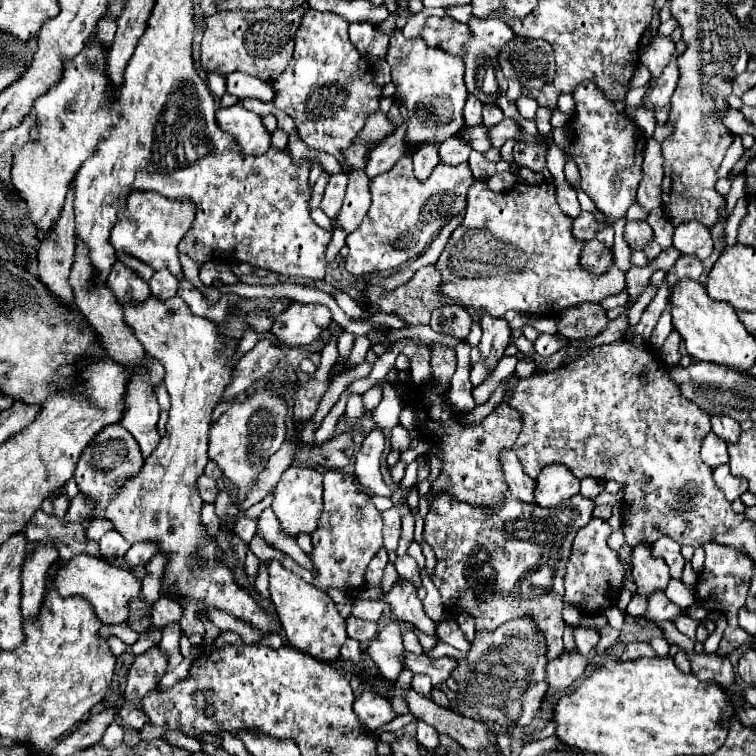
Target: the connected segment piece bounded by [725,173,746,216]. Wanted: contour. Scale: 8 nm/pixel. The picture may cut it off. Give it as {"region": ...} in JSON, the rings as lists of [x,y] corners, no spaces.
{"region":[[[742,173],[734,179],[729,193],[725,196],[728,216],[731,215],[737,201],[746,196],[745,188],[746,177],[745,173]]]}

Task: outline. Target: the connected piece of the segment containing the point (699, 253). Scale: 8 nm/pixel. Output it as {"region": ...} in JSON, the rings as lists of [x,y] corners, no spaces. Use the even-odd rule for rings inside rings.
{"region":[[[687,221],[685,225],[679,225],[675,229],[673,247],[683,255],[693,255],[703,261],[711,255],[713,241],[705,225],[701,225],[699,221]]]}

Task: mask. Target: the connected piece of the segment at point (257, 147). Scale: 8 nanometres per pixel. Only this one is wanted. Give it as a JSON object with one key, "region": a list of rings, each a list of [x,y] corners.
{"region":[[[241,103],[219,109],[217,125],[235,137],[243,155],[263,155],[271,145],[271,133],[263,127],[261,117],[247,111]]]}

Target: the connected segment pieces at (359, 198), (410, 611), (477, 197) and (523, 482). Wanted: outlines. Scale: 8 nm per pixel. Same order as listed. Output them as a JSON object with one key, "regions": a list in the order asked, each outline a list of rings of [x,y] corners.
{"regions":[[[[349,171],[347,175],[349,175],[349,191],[339,211],[337,225],[345,233],[353,233],[371,205],[371,195],[369,195],[369,179],[365,177],[365,171]]],[[[411,581],[403,583],[401,587],[393,587],[385,595],[385,601],[391,605],[391,613],[397,619],[411,621],[419,631],[423,631],[425,635],[429,635],[429,637],[433,637],[439,642],[437,631],[435,631],[435,621],[425,615],[423,603],[417,597],[417,591],[415,591]]],[[[475,181],[473,183],[473,189],[469,189],[469,205],[467,205],[467,213],[465,213],[465,219],[463,223],[451,233],[439,261],[435,263],[437,269],[441,271],[443,275],[443,293],[451,299],[457,301],[457,305],[463,305],[463,307],[471,307],[475,313],[481,313],[481,309],[489,309],[489,313],[493,313],[493,317],[503,317],[507,311],[519,311],[519,313],[537,313],[537,315],[551,315],[551,311],[561,311],[561,309],[567,309],[567,307],[573,307],[573,305],[581,305],[585,301],[603,301],[605,297],[609,295],[617,295],[621,291],[625,291],[625,273],[621,269],[617,269],[615,265],[611,269],[607,269],[605,273],[601,275],[595,275],[587,269],[581,267],[581,251],[585,247],[585,241],[573,237],[571,233],[571,225],[573,225],[573,219],[569,215],[565,215],[561,209],[559,209],[559,203],[557,203],[557,195],[555,195],[555,185],[553,183],[537,183],[537,185],[527,185],[527,183],[515,183],[513,189],[509,189],[507,193],[495,193],[487,187],[487,183],[483,181]]],[[[513,451],[503,455],[503,469],[505,469],[505,479],[509,481],[509,491],[513,497],[517,497],[519,501],[531,503],[533,501],[533,493],[535,493],[535,479],[531,479],[527,473],[523,473],[521,463],[517,461],[517,455]]]]}

